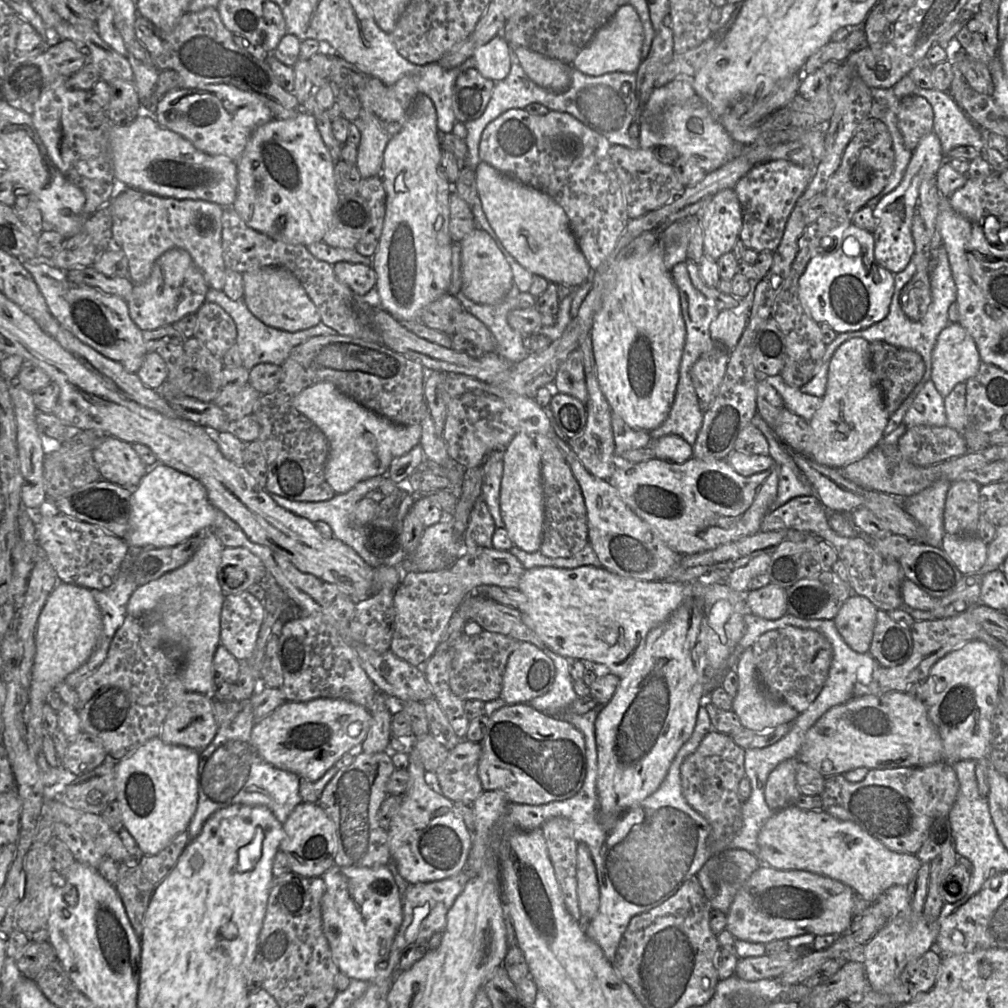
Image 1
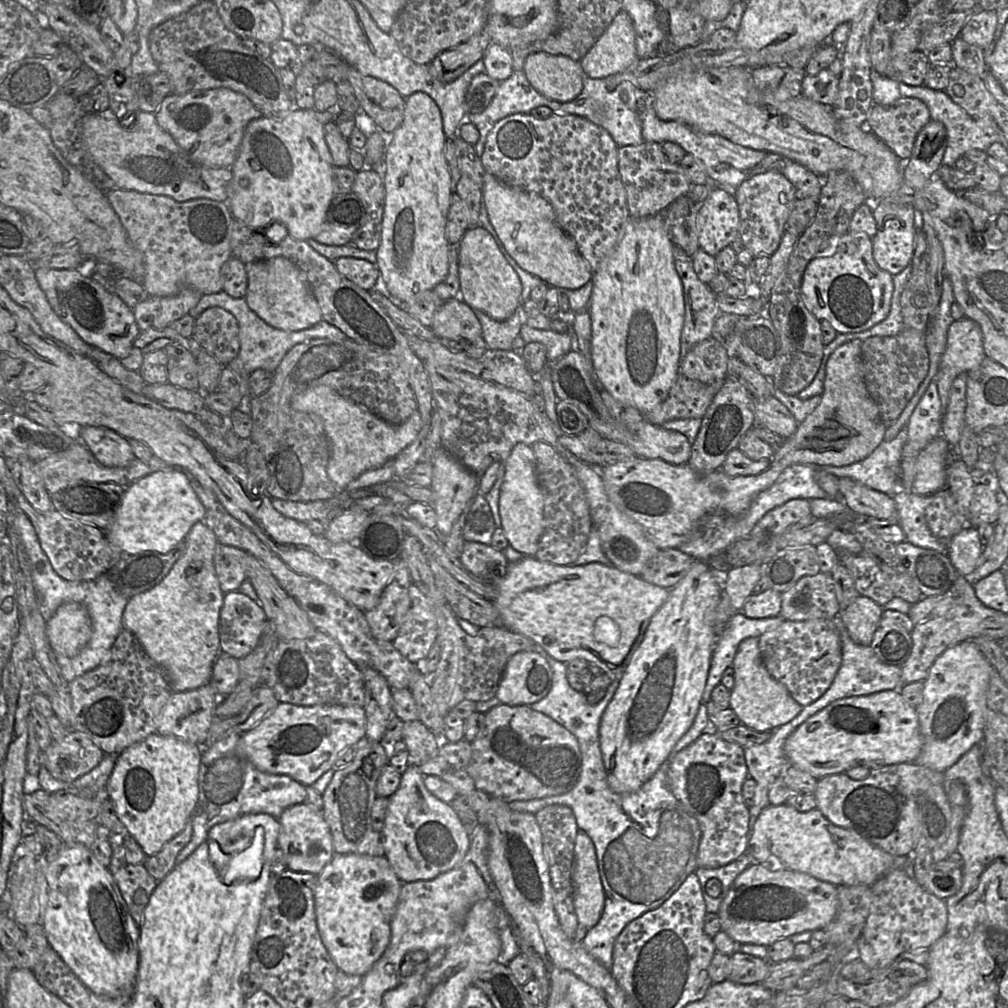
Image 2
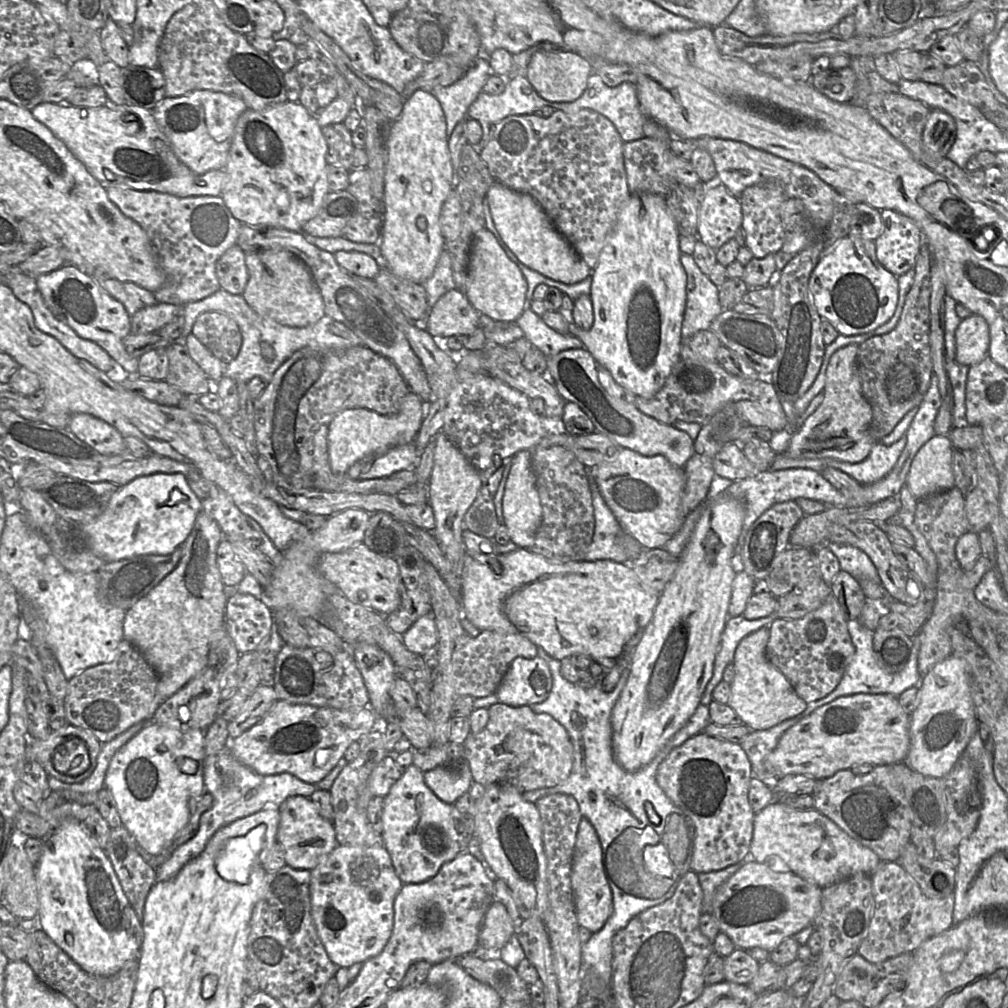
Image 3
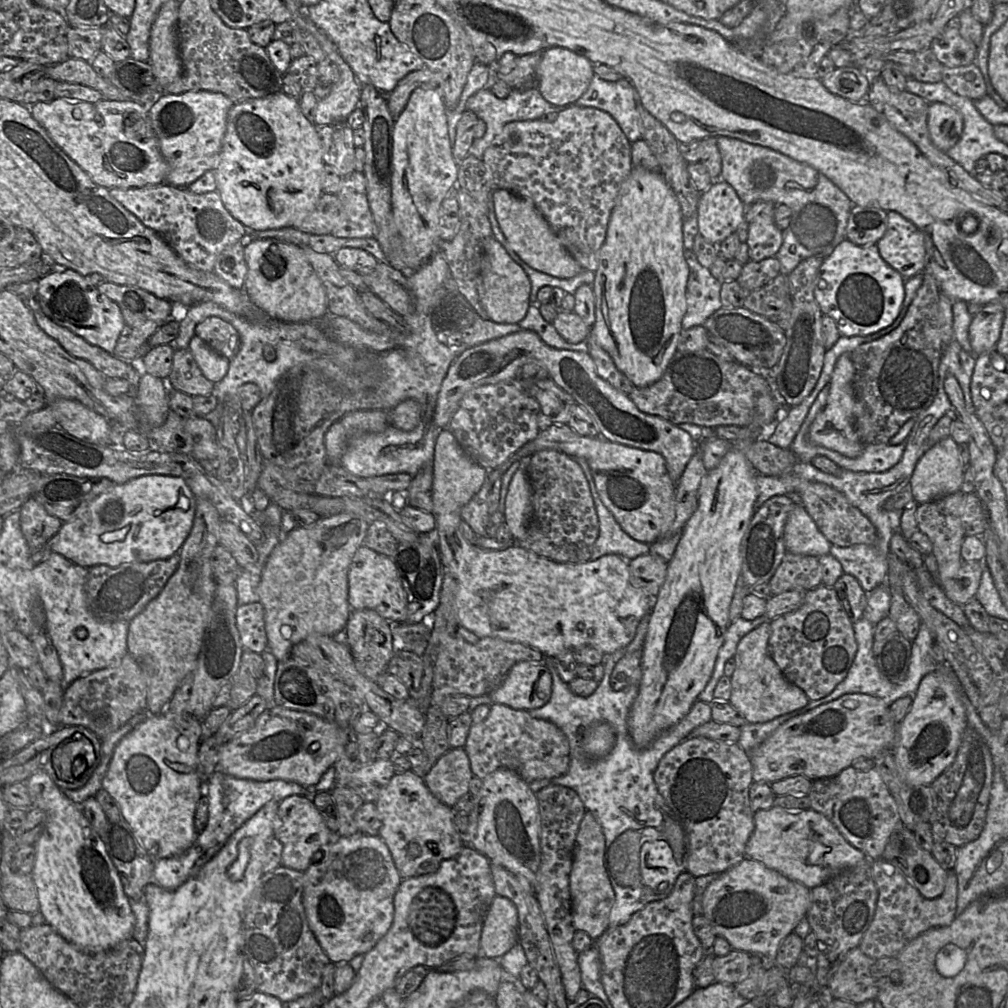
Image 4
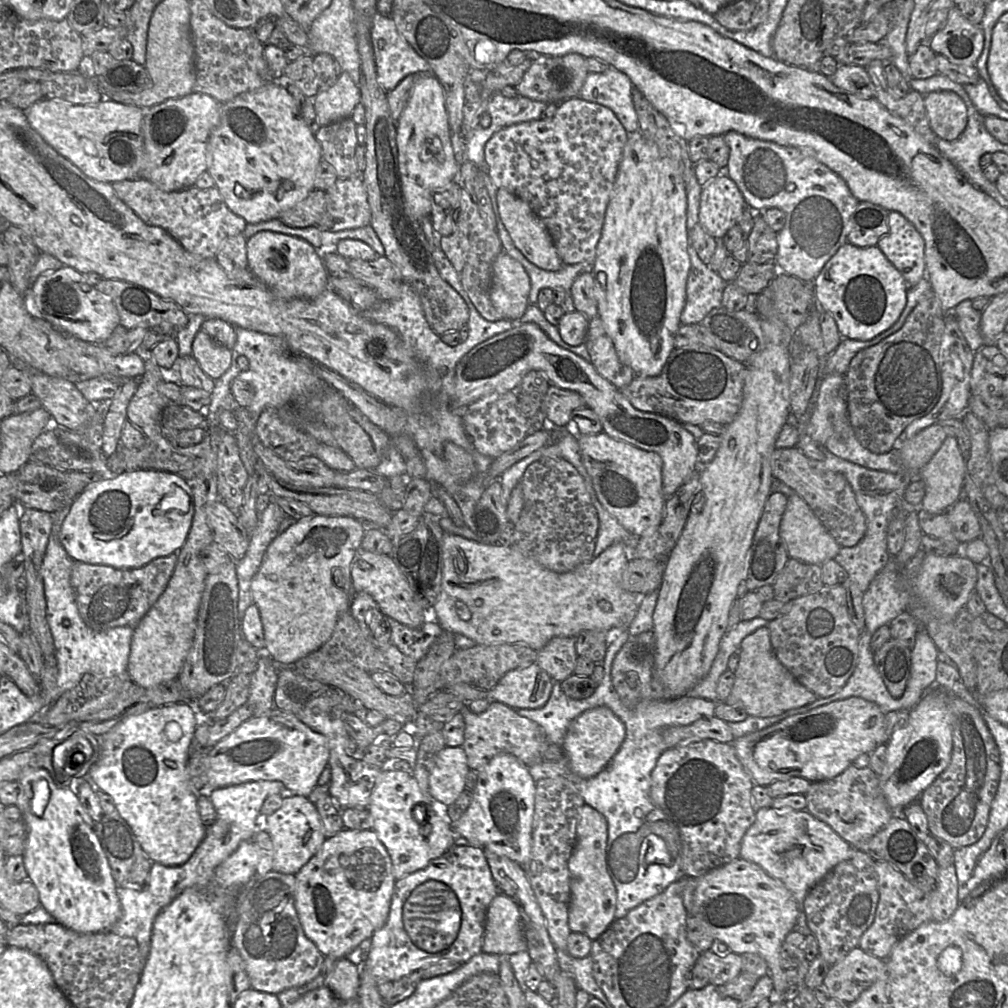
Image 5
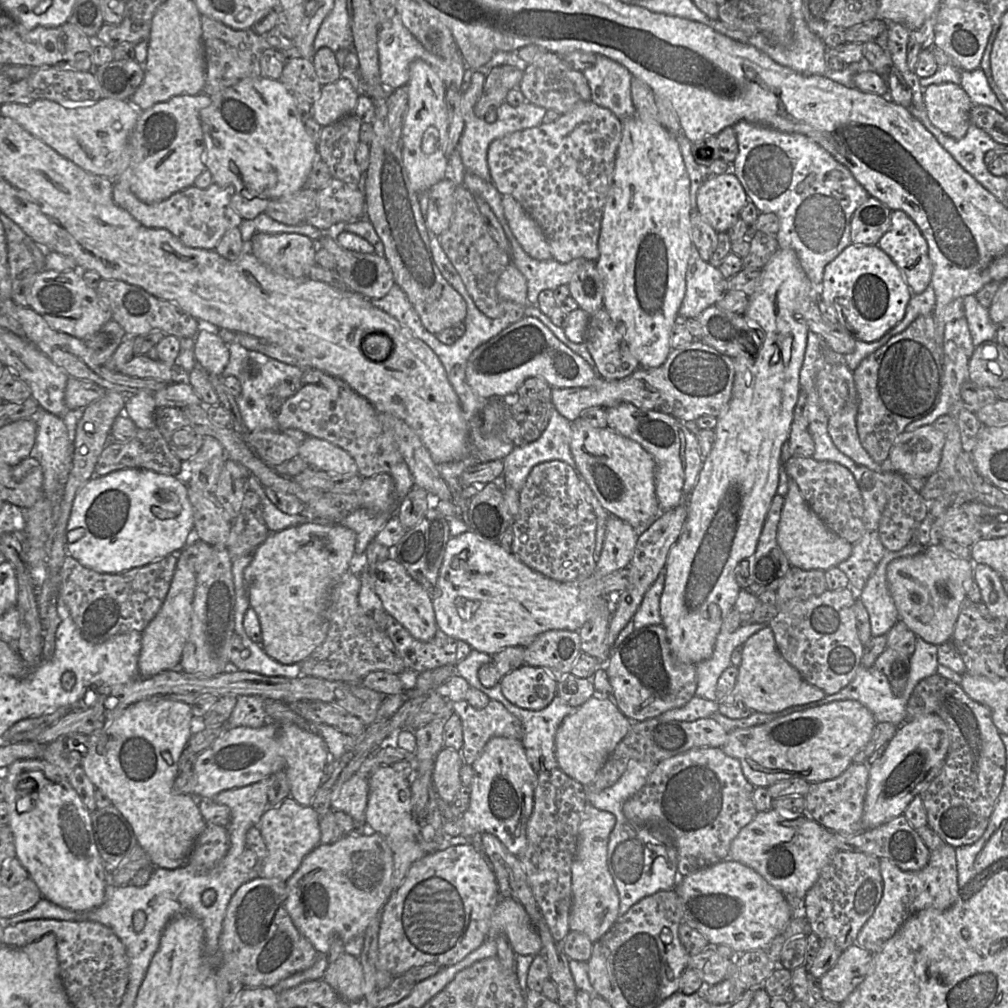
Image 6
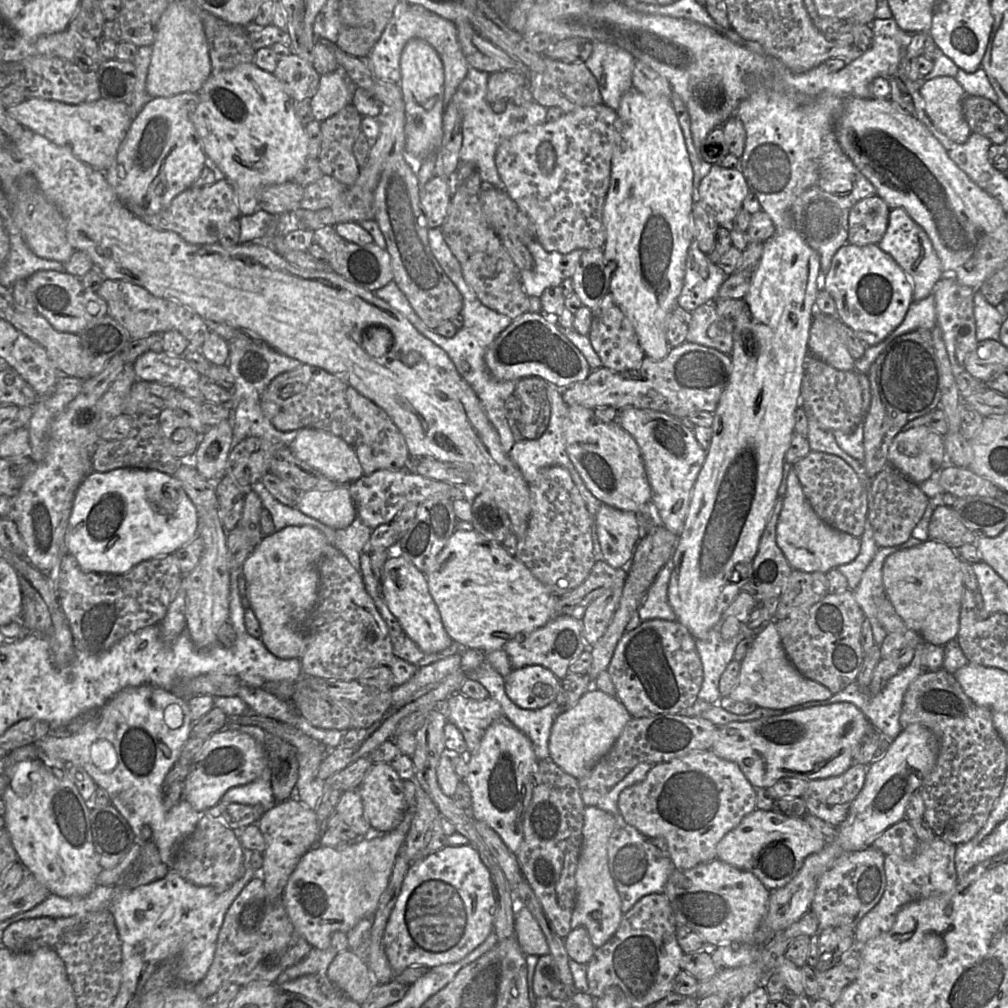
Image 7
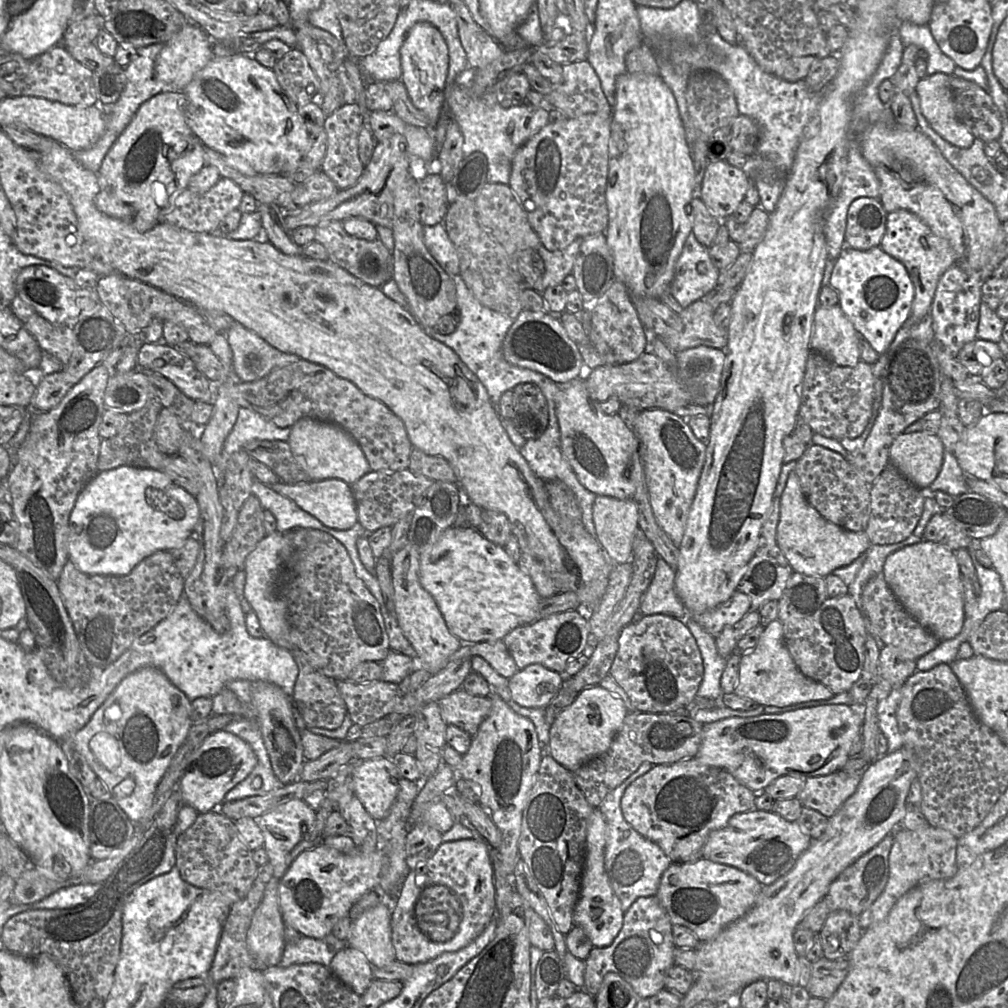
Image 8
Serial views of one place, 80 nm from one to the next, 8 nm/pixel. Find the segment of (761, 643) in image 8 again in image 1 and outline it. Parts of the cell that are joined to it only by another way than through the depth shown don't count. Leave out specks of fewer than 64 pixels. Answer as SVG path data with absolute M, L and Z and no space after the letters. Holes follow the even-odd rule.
M752 647L746 648L736 661L734 666L738 676L737 694L732 699L732 711L736 713L743 728L763 732L774 727L792 723L799 713L791 706L773 700L767 696L759 682Z

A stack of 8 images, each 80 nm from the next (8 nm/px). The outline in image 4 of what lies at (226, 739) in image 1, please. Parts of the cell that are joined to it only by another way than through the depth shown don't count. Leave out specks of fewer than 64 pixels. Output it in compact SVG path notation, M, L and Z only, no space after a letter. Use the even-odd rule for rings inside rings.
M215 770L207 782L202 783L201 793L209 799L208 822L194 844L182 854L154 860L153 882L166 890L176 890L189 879L196 877L202 867L226 844L231 835L266 803L280 802L295 794L311 797L314 794L314 788L307 788L282 779L268 781L241 779Z

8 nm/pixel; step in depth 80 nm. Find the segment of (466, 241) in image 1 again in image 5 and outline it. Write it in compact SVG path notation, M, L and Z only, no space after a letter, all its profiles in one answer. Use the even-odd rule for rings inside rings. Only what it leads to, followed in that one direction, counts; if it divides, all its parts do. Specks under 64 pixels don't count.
M502 251L493 262L490 300L505 320L520 319L529 306L530 278L524 267Z

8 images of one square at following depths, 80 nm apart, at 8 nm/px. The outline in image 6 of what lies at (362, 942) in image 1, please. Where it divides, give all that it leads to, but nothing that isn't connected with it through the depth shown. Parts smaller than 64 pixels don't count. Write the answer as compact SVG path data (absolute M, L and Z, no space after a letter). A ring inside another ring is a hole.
M376 832L344 834L333 844L319 844L302 860L287 882L286 909L297 929L319 954L326 954L334 939L347 942L364 934L393 893L393 853L386 839Z

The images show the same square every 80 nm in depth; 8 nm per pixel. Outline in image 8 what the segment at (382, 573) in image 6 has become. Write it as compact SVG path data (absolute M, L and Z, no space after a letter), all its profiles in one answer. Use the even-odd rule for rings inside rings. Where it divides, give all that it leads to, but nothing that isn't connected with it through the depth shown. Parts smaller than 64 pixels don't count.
M409 543L396 552L391 561L391 575L394 589L394 607L398 624L413 645L418 655L418 667L432 675L440 672L462 645L448 629L438 605L420 583L420 554Z

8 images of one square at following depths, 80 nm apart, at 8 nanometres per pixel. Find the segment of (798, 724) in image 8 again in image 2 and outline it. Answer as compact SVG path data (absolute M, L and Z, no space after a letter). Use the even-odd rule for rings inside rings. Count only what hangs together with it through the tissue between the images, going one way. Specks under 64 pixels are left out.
M885 690L830 703L788 736L784 751L791 765L819 780L855 767L876 769L912 763L919 757L922 746L916 708L903 699L899 690Z

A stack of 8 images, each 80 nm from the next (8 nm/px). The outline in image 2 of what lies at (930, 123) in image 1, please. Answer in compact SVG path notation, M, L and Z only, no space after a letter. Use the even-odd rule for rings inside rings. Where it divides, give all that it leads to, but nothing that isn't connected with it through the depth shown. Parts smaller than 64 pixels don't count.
M901 96L889 106L874 103L866 125L900 160L909 160L918 134L930 120L930 111L922 100Z

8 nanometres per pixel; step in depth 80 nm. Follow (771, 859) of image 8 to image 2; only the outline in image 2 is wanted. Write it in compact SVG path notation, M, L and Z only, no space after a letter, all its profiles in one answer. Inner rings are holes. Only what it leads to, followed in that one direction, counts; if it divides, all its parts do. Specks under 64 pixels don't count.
M768 805L757 817L749 836L747 851L755 862L774 865L769 857L780 860L784 868L809 874L835 886L872 886L893 869L907 869L912 856L894 856L873 845L855 830L830 822L817 808L799 812L790 805Z

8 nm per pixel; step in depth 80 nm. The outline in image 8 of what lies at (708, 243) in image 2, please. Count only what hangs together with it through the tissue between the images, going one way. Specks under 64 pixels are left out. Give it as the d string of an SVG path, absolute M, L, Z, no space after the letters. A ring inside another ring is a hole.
M726 160L708 162L702 181L700 199L721 221L732 216L744 200L749 187L749 177L743 169L730 165Z

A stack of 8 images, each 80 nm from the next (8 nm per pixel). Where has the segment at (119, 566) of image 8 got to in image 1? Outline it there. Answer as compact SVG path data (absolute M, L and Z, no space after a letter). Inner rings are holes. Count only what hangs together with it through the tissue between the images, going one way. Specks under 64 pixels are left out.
M157 462L152 466L132 492L130 528L124 539L131 550L176 546L187 539L211 530L216 508L210 502L204 485L197 479Z

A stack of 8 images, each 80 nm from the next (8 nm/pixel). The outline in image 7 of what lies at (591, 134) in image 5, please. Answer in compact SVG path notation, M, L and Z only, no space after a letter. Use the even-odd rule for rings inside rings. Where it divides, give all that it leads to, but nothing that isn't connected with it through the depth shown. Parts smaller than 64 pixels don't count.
M604 104L577 108L557 121L536 125L505 139L498 146L495 164L504 189L530 221L535 239L547 252L602 248L605 243L603 207L610 183L617 114Z

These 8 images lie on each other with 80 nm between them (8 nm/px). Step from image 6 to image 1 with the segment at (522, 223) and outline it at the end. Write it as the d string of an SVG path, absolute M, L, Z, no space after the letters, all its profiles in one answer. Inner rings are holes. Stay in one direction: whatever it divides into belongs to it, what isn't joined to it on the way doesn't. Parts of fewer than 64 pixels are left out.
M481 161L477 165L475 173L483 211L490 226L511 256L533 275L542 276L550 283L565 285L570 288L577 288L582 285L587 280L591 268L577 244L563 208L547 193L523 184L485 162Z

